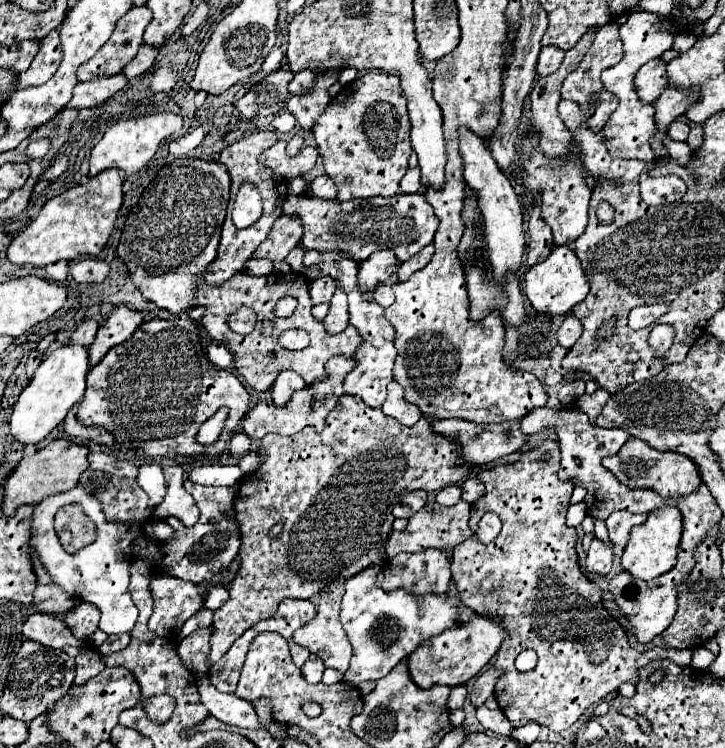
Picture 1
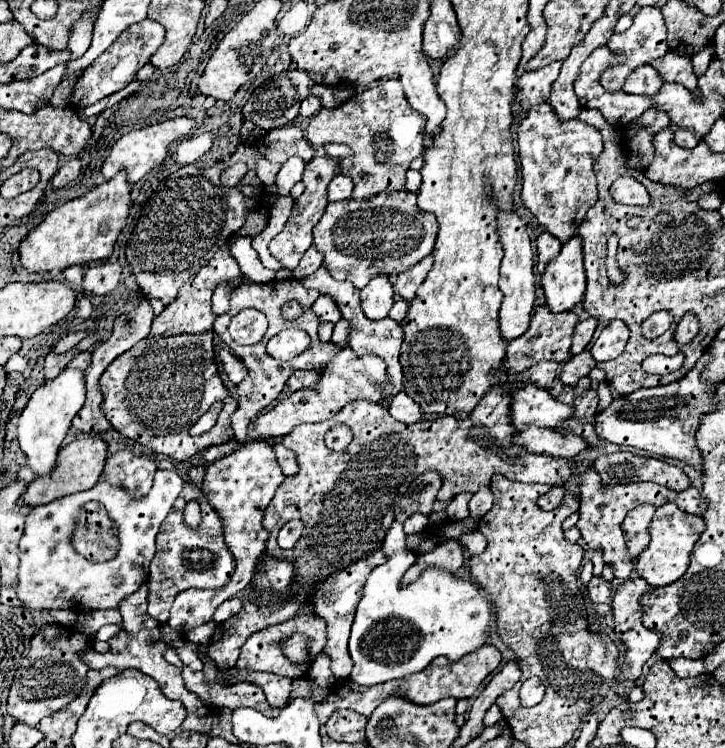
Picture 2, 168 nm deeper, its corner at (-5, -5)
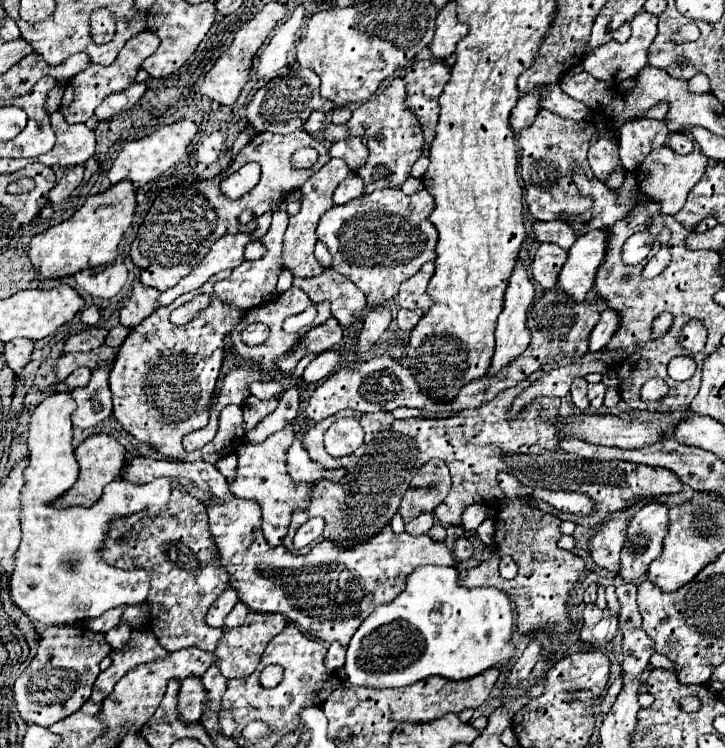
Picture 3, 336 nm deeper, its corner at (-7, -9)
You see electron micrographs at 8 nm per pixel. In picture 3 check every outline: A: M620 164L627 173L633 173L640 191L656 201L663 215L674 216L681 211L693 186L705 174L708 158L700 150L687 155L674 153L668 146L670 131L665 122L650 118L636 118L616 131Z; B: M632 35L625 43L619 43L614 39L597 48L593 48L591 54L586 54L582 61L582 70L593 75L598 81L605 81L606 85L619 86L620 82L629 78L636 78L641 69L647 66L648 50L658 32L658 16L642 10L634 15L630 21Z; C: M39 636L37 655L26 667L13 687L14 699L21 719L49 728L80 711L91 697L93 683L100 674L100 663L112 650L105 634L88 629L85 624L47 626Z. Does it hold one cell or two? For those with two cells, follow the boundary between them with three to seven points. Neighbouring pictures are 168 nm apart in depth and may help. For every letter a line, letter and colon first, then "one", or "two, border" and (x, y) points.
A: two, border (667, 146), (655, 148), (633, 173)
B: one
C: one

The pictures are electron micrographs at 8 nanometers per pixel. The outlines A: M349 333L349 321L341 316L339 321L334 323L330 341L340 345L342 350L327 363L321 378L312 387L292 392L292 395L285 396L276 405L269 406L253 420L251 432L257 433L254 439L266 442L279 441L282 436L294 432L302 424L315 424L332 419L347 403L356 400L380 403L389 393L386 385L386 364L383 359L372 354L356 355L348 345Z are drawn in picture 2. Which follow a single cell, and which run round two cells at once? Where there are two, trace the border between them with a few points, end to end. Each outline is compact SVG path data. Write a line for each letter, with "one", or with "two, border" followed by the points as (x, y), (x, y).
A: one

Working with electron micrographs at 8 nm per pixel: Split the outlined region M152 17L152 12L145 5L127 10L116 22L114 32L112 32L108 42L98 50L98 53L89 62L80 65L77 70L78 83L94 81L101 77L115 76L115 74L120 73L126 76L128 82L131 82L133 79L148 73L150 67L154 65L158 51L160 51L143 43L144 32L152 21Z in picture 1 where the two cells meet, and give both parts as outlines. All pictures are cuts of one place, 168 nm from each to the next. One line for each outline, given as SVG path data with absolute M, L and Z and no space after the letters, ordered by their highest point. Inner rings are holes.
M145 5L127 10L116 22L108 42L89 62L80 65L77 70L78 83L122 73L123 68L138 53L152 17L152 12Z
M142 43L136 56L123 68L122 75L126 76L128 82L131 82L133 79L148 73L150 67L154 65L158 51L160 50Z

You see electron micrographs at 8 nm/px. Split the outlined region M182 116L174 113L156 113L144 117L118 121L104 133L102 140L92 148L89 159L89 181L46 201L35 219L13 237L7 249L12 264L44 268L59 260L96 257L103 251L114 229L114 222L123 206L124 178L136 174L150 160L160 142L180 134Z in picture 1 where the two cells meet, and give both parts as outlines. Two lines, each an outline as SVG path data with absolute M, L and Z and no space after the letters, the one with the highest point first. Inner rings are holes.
M156 113L118 121L104 133L102 140L92 148L89 159L89 176L94 177L106 169L118 169L125 177L136 174L156 154L156 150L164 138L180 134L182 121L182 116L174 113Z
M106 169L89 178L87 184L61 190L61 193L46 201L35 219L13 237L7 249L7 258L12 264L44 268L59 260L96 257L103 251L114 229L114 222L123 206L122 184L125 176L118 169Z

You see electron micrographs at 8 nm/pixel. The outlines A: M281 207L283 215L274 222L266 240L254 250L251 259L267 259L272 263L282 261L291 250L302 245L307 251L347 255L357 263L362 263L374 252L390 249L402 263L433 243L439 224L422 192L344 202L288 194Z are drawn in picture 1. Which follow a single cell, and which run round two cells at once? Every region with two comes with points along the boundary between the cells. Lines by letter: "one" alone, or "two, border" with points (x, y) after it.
A: two, border (283, 215), (295, 214), (301, 221), (301, 244)

